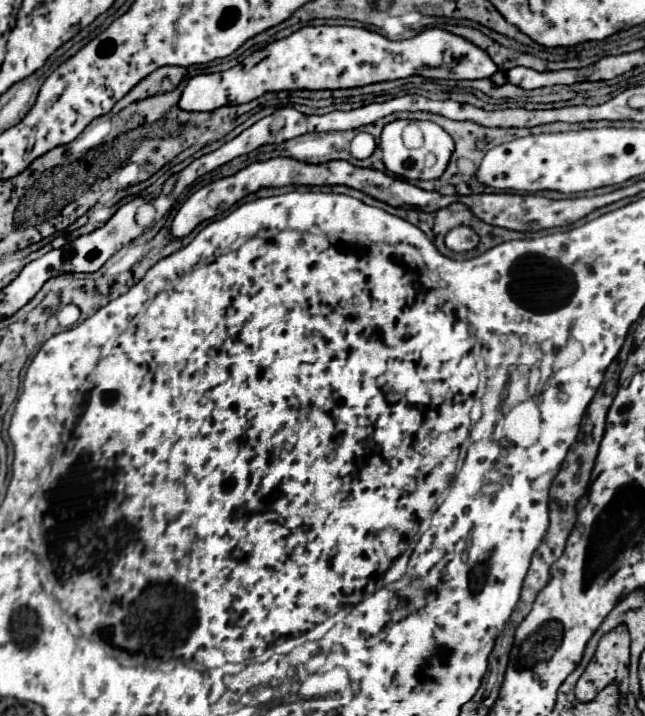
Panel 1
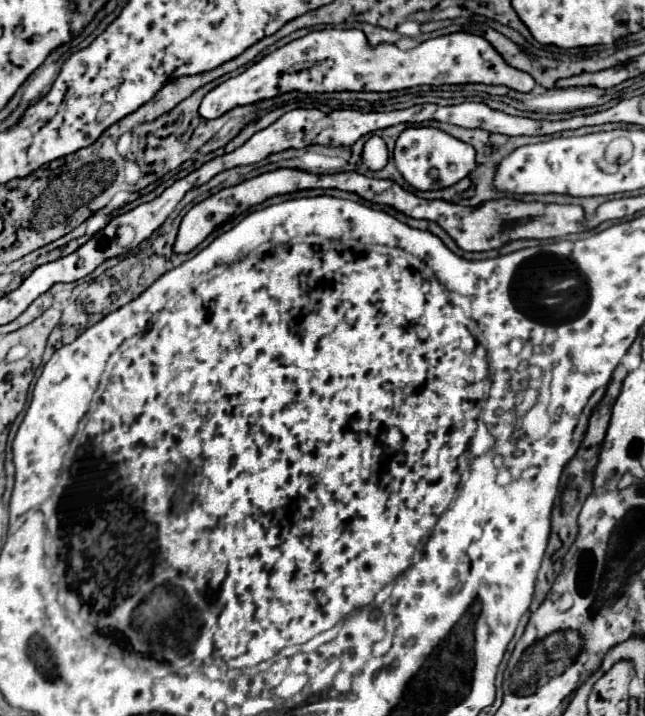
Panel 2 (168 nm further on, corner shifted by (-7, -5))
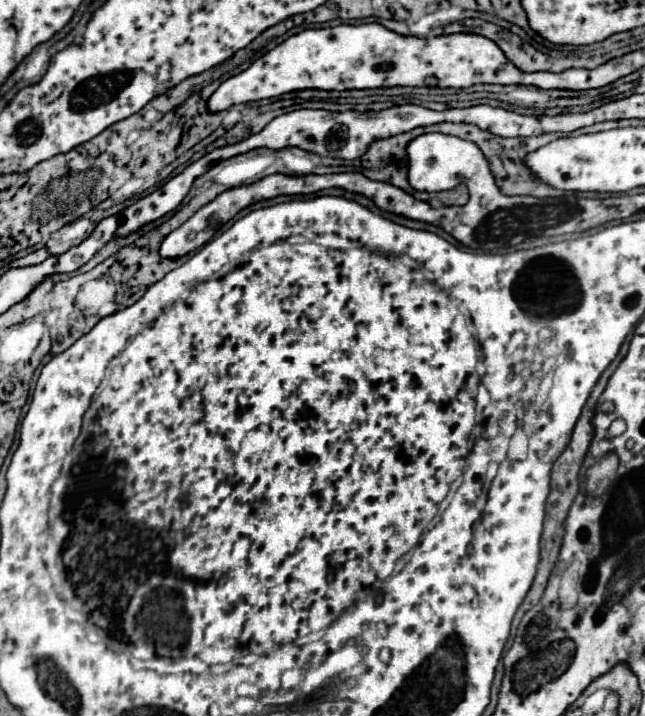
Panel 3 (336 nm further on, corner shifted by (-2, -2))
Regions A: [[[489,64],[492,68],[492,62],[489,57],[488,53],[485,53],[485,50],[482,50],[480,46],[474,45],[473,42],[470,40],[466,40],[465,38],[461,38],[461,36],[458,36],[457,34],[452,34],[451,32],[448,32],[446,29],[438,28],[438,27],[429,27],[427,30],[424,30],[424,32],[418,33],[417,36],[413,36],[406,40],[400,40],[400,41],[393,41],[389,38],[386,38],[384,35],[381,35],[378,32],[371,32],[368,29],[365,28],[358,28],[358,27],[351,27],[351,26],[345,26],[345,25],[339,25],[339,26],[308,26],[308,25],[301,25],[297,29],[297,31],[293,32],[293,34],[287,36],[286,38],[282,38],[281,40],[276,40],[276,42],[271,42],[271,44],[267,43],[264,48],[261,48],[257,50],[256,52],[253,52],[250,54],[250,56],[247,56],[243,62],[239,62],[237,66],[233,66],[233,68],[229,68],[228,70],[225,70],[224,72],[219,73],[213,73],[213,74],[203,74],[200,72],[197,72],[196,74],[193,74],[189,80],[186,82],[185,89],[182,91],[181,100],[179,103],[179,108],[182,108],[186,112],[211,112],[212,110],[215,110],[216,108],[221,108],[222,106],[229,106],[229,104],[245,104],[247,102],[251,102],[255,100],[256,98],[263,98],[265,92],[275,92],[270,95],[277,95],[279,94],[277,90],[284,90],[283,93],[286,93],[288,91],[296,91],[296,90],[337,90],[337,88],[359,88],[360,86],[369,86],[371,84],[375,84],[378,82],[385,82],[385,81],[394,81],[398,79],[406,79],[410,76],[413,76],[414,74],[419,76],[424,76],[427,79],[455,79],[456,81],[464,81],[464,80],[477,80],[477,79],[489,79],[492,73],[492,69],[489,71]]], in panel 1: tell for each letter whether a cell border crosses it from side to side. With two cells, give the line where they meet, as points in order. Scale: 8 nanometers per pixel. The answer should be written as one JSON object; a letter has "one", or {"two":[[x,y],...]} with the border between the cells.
{"A":"one"}

